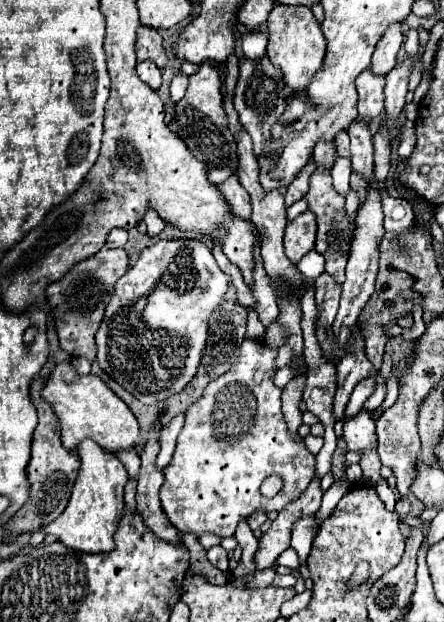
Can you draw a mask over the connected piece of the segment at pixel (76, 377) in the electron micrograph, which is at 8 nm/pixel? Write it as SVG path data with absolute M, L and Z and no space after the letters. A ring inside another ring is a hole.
M62 362L50 374L46 386L42 388L42 396L52 406L54 414L60 422L62 444L66 450L76 452L76 446L84 438L94 440L108 452L118 452L118 450L136 446L138 436L140 436L138 422L136 422L134 414L130 412L130 408L102 382L102 378L98 378L94 374L82 376L74 370L74 366L70 362Z

